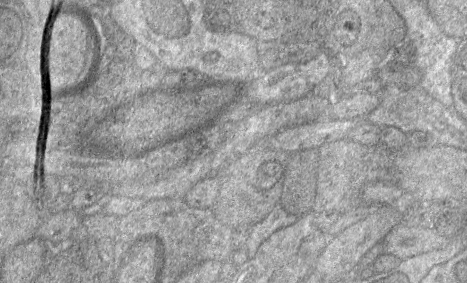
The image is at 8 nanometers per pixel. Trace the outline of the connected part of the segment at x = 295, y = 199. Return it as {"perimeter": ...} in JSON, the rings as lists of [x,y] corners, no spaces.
{"perimeter":[[[318,148],[296,151],[289,156],[280,203],[287,212],[299,218],[313,209],[319,162]]]}

